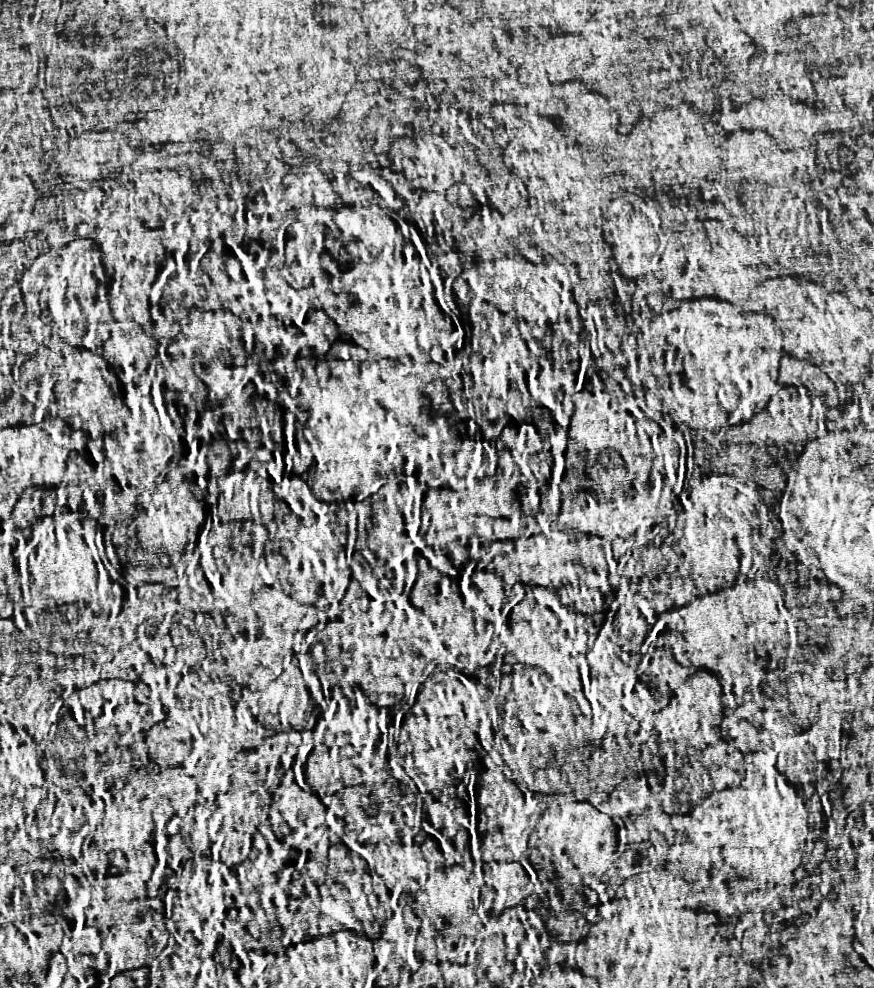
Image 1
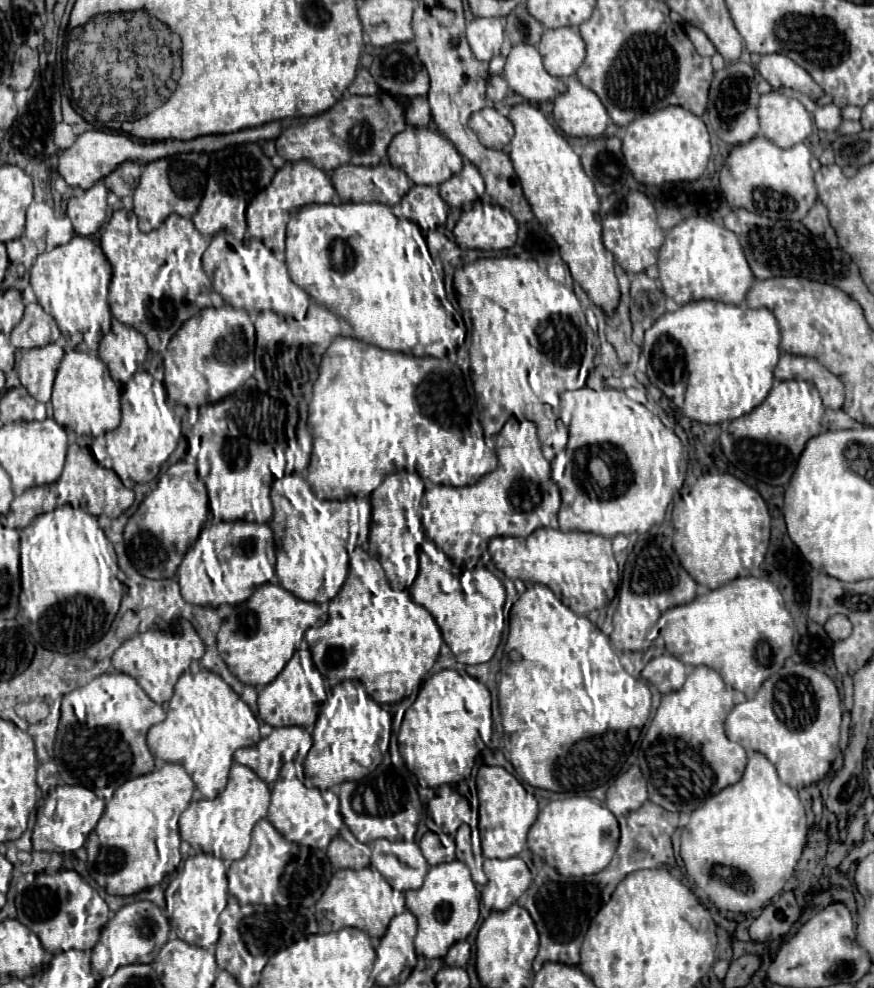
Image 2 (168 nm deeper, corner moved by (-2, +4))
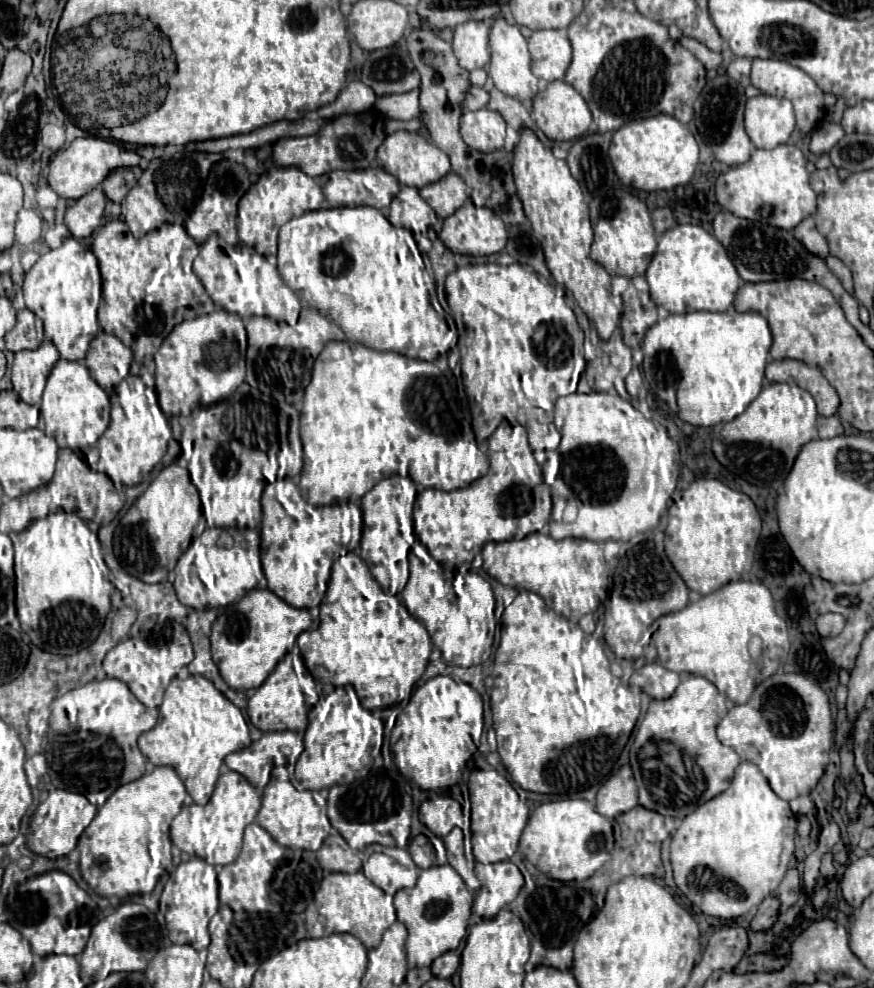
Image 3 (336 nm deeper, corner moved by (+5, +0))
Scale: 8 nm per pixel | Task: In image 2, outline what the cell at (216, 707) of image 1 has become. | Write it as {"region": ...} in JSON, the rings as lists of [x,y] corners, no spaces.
{"region":[[[201,669],[199,673],[183,673],[175,685],[175,693],[171,697],[169,703],[169,711],[167,711],[167,719],[153,725],[147,733],[147,745],[149,751],[163,759],[163,761],[171,761],[171,763],[181,763],[185,767],[185,771],[193,777],[197,789],[203,793],[205,799],[215,799],[217,793],[221,793],[227,785],[227,777],[231,773],[233,763],[233,753],[241,747],[251,747],[259,743],[259,723],[255,719],[255,715],[251,713],[251,709],[247,707],[247,703],[243,703],[239,699],[239,695],[215,673]]]}

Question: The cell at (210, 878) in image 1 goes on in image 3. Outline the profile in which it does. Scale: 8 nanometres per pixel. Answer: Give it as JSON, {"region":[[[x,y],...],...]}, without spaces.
{"region":[[[190,859],[186,863],[180,863],[172,875],[172,893],[170,903],[166,905],[166,927],[172,943],[188,943],[194,949],[202,951],[210,945],[210,933],[208,933],[208,921],[218,911],[218,881],[216,881],[216,869],[214,865],[206,863],[204,859]]]}

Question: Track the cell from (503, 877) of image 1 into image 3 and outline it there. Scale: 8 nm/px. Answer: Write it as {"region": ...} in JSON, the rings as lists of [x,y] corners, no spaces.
{"region":[[[500,861],[500,863],[490,863],[490,865],[476,863],[476,877],[482,883],[480,891],[474,897],[474,911],[480,917],[494,917],[502,907],[506,907],[508,903],[512,903],[516,899],[518,891],[524,885],[524,877],[512,861]]]}

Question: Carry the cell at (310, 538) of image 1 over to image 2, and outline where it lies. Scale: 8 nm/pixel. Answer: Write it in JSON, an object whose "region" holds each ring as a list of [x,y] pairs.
{"region":[[[285,475],[283,479],[275,481],[271,487],[271,501],[273,501],[273,533],[277,543],[277,561],[275,561],[275,575],[289,593],[303,601],[311,603],[327,603],[331,601],[341,585],[347,579],[349,569],[349,554],[357,547],[358,538],[369,537],[371,523],[370,495],[345,495],[341,499],[319,499],[313,495],[307,481],[299,475]]]}

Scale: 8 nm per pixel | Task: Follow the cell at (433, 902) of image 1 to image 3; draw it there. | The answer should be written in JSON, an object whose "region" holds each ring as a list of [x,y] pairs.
{"region":[[[450,865],[424,869],[418,877],[416,887],[402,889],[394,895],[396,915],[408,929],[406,953],[410,969],[430,967],[436,957],[460,945],[462,937],[467,935],[472,903],[472,893]]]}

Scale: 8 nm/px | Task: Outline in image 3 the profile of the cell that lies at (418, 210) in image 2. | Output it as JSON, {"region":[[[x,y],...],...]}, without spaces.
{"region":[[[402,187],[392,199],[388,221],[412,233],[426,233],[430,229],[430,211],[430,205],[420,197],[416,187]]]}

